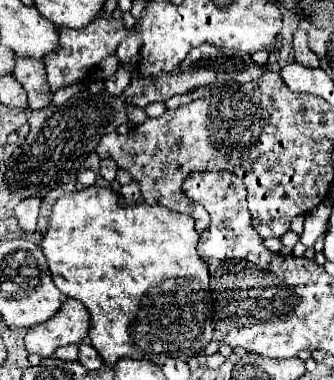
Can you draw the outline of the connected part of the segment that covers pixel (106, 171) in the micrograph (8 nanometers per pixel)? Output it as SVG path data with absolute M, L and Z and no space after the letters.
M104 159L104 161L100 163L100 175L102 175L108 183L112 183L112 181L114 181L116 171L118 171L118 167L116 167L116 163L114 163L112 159Z

